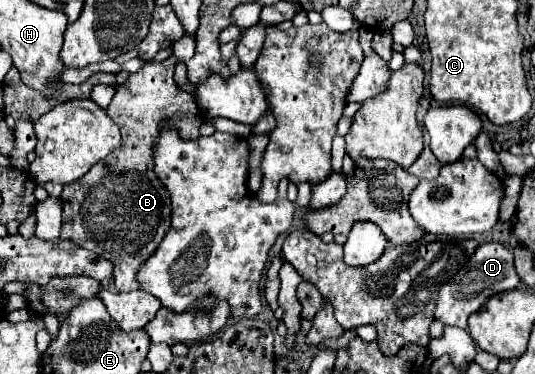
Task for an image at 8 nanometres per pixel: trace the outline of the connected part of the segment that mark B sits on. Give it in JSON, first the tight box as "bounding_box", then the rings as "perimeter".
{"bounding_box":[61,56,205,292],"perimeter":[[[169,56],[163,62],[145,62],[139,72],[131,74],[125,84],[115,88],[117,92],[107,108],[107,116],[121,128],[121,146],[95,164],[91,172],[63,186],[61,194],[61,238],[107,258],[113,264],[113,280],[119,292],[139,290],[135,272],[139,270],[139,264],[143,264],[157,250],[169,230],[169,192],[155,178],[151,164],[151,148],[159,132],[159,122],[169,118],[183,138],[191,138],[199,136],[199,126],[205,120],[193,96],[175,88],[175,64],[175,56]]]}

